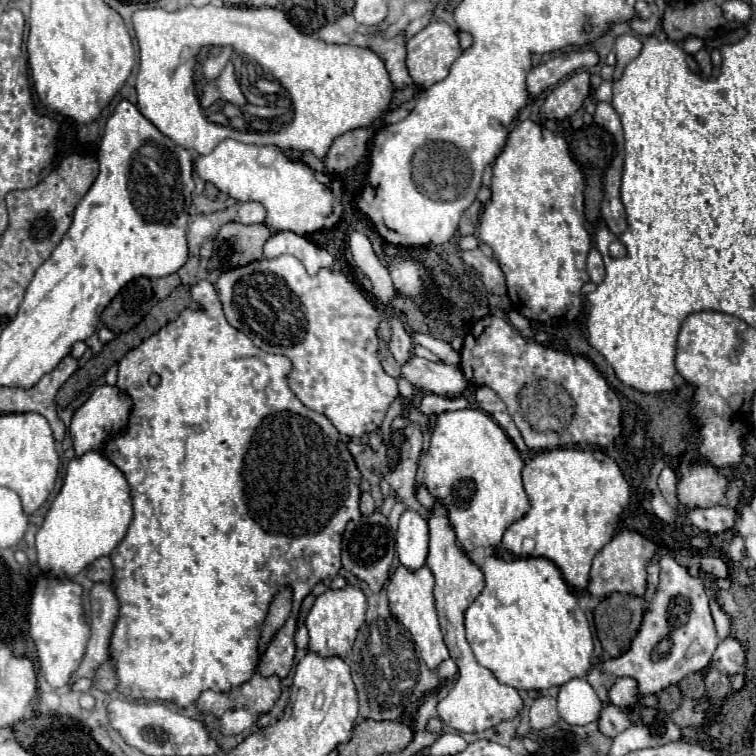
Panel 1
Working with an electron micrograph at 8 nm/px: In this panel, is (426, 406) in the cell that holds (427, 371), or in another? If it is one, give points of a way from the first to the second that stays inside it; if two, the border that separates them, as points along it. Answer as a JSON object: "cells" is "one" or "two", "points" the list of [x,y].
{"cells":"two","points":[[425,392],[438,394],[439,396],[444,396],[445,398],[458,398],[459,396],[463,395]]}

